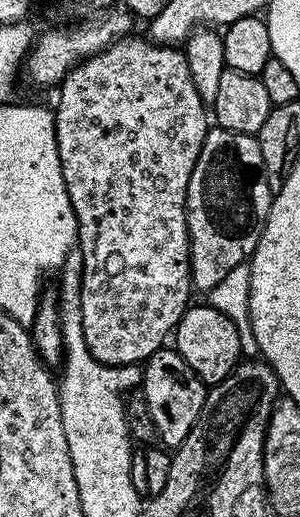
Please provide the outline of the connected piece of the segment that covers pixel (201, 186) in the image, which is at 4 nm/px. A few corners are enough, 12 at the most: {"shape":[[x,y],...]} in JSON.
{"shape":[[215,126],[187,192],[191,287],[248,263],[273,193],[255,136]]}

